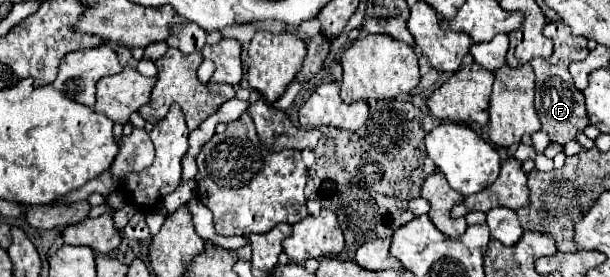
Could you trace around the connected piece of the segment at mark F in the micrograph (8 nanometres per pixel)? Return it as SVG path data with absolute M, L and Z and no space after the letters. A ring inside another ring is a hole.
M560 20L548 22L542 32L544 32L544 36L552 38L554 52L548 60L532 60L530 62L534 68L534 74L536 74L536 112L538 112L542 130L548 132L550 140L558 142L558 144L566 144L566 142L574 140L574 136L580 134L590 124L586 118L584 94L574 88L572 76L568 74L570 62L578 62L588 56L588 50L586 50L588 40L574 36L570 32L570 28Z

